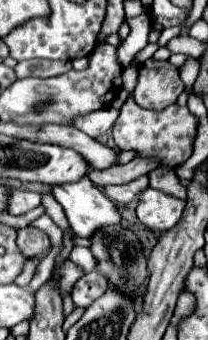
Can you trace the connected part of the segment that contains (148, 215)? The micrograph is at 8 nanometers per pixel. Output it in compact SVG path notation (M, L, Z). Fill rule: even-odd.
M149 187L143 193L139 193L137 217L147 229L165 233L179 223L183 215L183 207L185 207L185 201L179 201L171 195L165 195Z

